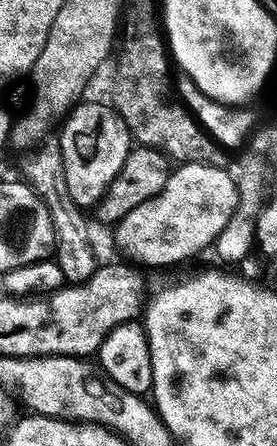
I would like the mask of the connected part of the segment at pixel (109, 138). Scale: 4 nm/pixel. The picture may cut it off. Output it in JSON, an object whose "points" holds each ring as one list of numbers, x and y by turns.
{"points":[[107,101,104,102,77,102,58,130,58,156,64,165,66,188,70,188,74,204,81,208,95,207,114,176,118,176,122,164,126,164,128,153,134,149,133,136,122,116,118,116,116,109]]}

